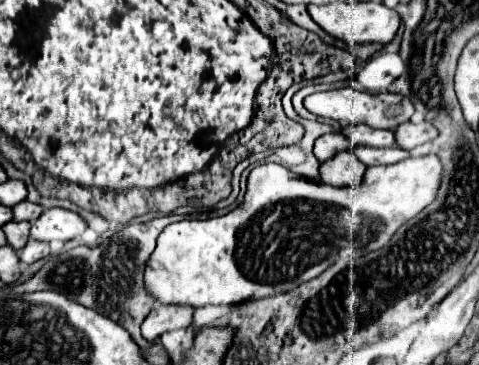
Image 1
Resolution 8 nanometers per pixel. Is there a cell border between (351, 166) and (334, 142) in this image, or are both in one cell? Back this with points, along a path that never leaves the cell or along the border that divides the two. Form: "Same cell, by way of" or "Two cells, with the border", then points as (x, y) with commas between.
Two cells, with the border (321, 163), (325, 162), (326, 160), (330, 160), (330, 158), (333, 158), (336, 154), (338, 154), (338, 152), (343, 152), (344, 150), (351, 149)

